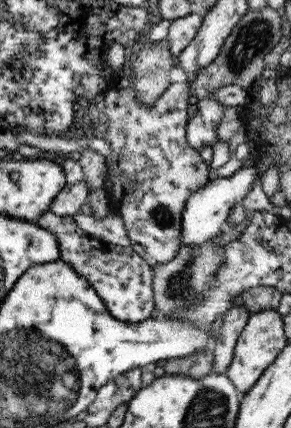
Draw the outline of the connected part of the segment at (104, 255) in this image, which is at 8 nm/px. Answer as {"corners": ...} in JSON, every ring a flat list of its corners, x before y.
{"corners":[[43,213,36,222,57,236,60,258,89,281,113,318,126,323,140,323,151,318,151,312,156,307,153,269,130,246,117,246,83,231,69,215]]}

